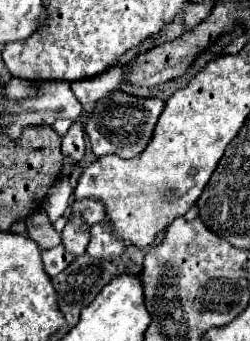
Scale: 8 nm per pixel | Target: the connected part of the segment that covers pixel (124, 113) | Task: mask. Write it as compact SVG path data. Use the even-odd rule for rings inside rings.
M110 92L106 98L102 98L92 116L90 116L90 126L85 126L92 152L100 158L106 154L118 154L124 160L134 158L136 154L142 154L144 148L148 146L154 126L158 122L160 112L164 110L164 102L156 98L134 98L124 92Z

